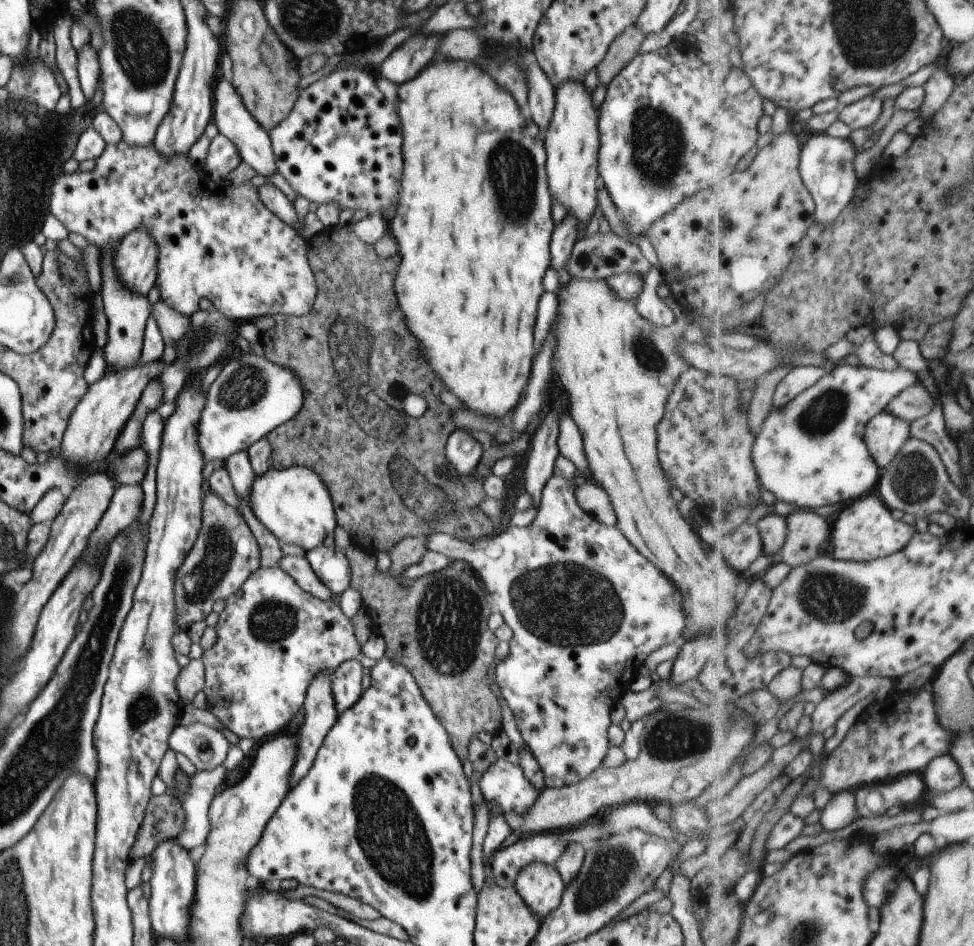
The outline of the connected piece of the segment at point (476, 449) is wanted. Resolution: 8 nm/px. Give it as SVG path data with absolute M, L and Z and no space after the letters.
M456 430L450 434L446 443L446 460L456 468L458 476L464 478L477 468L483 452L483 445L468 432Z

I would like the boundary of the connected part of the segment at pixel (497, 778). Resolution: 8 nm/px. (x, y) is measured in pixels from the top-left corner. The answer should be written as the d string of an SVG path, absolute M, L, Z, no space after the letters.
M497 758L486 772L482 772L479 786L484 798L498 804L503 814L530 812L539 794L538 790L526 780L519 766L502 758Z

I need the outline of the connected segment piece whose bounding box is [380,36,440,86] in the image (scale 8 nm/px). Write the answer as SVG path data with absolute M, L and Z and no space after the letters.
M412 36L381 63L380 76L396 86L414 78L434 58L438 40L440 36Z

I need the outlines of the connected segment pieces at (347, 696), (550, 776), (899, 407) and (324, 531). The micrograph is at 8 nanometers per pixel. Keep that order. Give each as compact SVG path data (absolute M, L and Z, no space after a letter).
M354 658L342 662L335 670L332 692L334 702L336 702L336 710L340 715L350 708L362 694L362 668L360 660Z
M553 474L546 482L538 514L532 523L525 527L509 526L496 535L480 538L476 542L458 540L455 536L446 533L430 533L426 537L426 550L440 553L449 558L450 561L462 560L474 566L476 578L484 580L484 590L494 611L500 612L504 617L505 624L512 630L512 638L509 640L509 655L499 664L495 665L496 684L504 696L510 710L514 714L516 726L520 731L525 746L536 759L542 771L544 784L548 789L564 788L565 786L577 783L586 778L591 772L602 767L602 762L610 748L608 740L608 728L612 727L610 712L619 704L621 697L631 691L631 684L640 675L640 668L646 662L646 658L664 646L683 643L682 634L686 630L686 612L684 612L684 598L682 592L674 586L668 576L664 576L654 564L644 558L633 544L620 532L617 526L606 526L602 524L589 512L586 512L578 500L576 500L576 485L572 480L564 476Z
M918 384L901 392L890 402L886 412L893 412L896 416L913 423L919 416L930 414L934 406L936 406L936 398L932 396L932 392L924 384Z
M293 465L286 469L268 468L266 474L255 476L250 490L250 506L254 516L279 542L300 546L310 551L324 545L338 521L330 492L322 478L305 465Z

